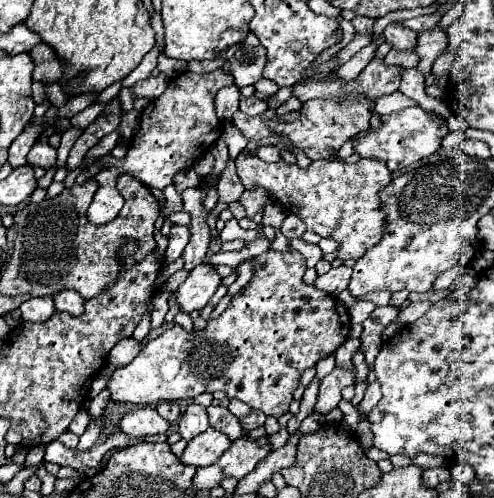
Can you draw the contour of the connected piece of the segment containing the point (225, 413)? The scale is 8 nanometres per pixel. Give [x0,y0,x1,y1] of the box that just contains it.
[208,405,244,441]

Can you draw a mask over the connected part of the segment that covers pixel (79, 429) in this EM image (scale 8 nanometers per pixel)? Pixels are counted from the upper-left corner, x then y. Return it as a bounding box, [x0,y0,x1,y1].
[68,409,90,436]

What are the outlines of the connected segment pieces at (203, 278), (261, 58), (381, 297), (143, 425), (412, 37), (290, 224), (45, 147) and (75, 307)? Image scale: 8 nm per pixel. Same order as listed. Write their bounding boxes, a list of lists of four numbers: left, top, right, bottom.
[[176,265,220,313],[226,33,266,87],[356,293,392,307],[118,407,170,437],[384,23,416,51],[280,215,307,239],[28,137,56,169],[54,291,84,315]]

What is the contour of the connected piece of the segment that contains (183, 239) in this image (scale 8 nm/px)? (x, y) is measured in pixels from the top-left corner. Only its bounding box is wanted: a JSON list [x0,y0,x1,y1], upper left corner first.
[162,225,188,268]

